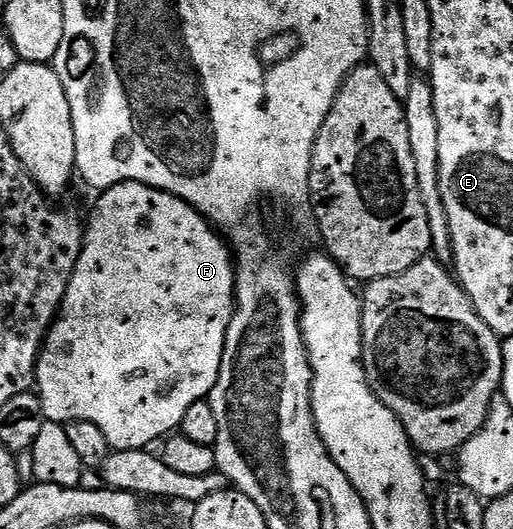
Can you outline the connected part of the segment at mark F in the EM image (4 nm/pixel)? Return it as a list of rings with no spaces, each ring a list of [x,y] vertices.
[[[125,181],[122,185],[104,190],[98,197],[101,198],[98,199],[89,221],[87,217],[87,224],[84,226],[85,240],[79,263],[75,263],[73,278],[67,287],[67,295],[57,318],[49,328],[45,342],[41,344],[41,354],[37,356],[35,392],[43,403],[46,421],[90,421],[95,423],[95,427],[99,427],[99,431],[103,431],[103,435],[107,435],[110,450],[144,449],[152,446],[152,441],[160,442],[174,431],[180,430],[183,415],[187,415],[187,407],[191,407],[191,403],[206,400],[215,387],[221,370],[227,331],[235,308],[235,257],[226,238],[206,221],[202,213],[198,213],[175,195],[164,193],[161,189],[152,189],[149,185],[140,185],[138,181]]]

